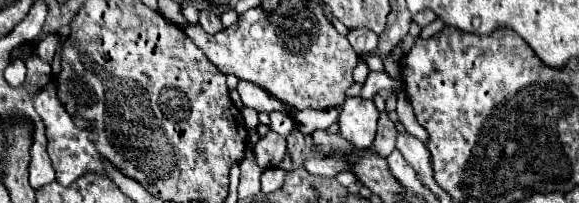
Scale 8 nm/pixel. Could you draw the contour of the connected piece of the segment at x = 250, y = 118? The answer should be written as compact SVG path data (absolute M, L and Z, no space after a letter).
M241 108L243 114L243 122L247 126L247 132L251 132L251 148L257 144L259 136L257 136L257 126L259 126L259 118L257 118L257 110L253 108Z

